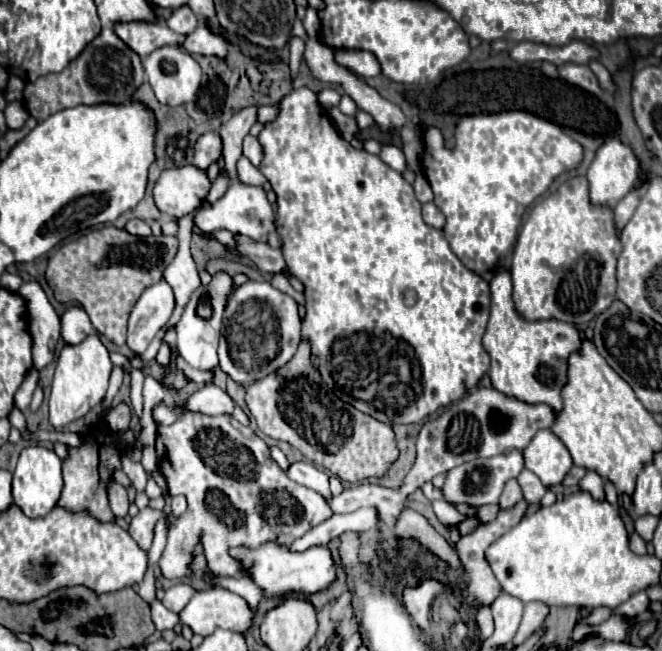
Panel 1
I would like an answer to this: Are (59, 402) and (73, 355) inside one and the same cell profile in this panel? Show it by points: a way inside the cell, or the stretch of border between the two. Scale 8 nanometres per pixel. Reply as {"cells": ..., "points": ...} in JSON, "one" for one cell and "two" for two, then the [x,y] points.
{"cells":"one","points":[[70,381]]}

